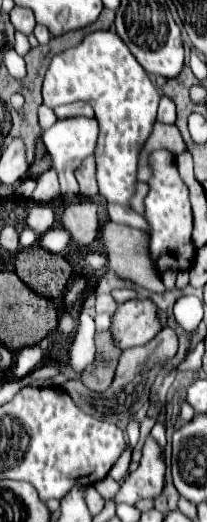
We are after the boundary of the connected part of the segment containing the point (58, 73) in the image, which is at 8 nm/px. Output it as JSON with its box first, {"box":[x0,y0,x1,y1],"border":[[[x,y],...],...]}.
{"box":[42,31,160,207],"border":[[[94,31],[80,45],[56,55],[46,73],[42,97],[48,107],[72,101],[86,101],[94,107],[100,123],[96,149],[100,195],[108,203],[130,207],[130,197],[134,197],[134,185],[138,183],[138,155],[146,137],[150,137],[150,129],[154,129],[160,95],[124,41],[114,31]]]}

